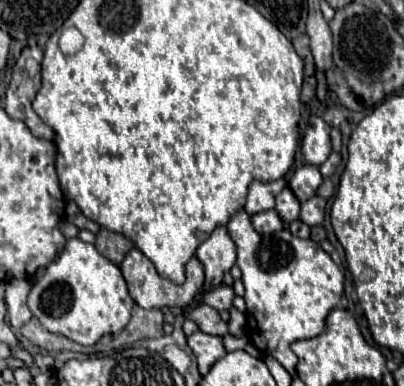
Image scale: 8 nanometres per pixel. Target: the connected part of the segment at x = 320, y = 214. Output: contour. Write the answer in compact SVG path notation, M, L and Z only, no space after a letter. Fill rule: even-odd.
M314 196L310 200L306 200L300 208L300 220L308 226L316 226L322 224L324 220L324 208L326 208L326 200L320 196Z

